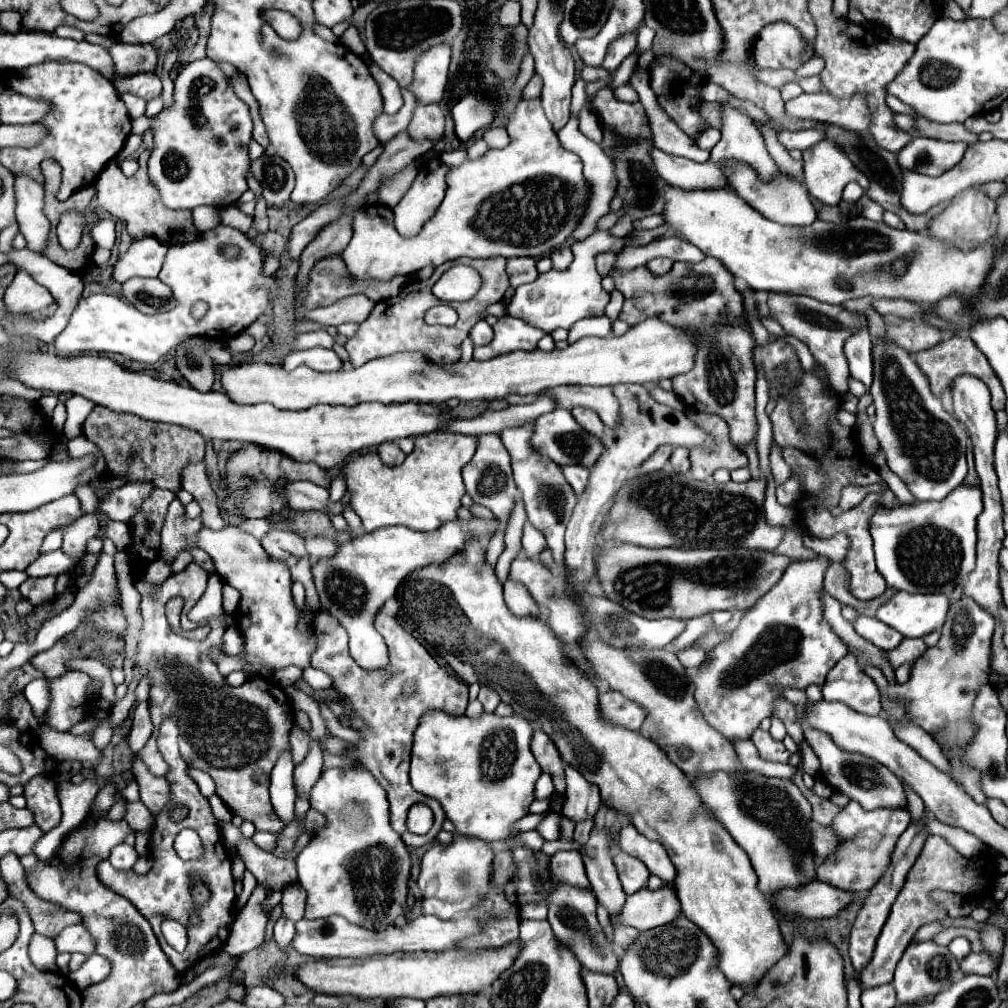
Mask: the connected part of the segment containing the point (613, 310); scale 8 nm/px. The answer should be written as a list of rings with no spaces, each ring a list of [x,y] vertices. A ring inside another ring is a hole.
[[[614,290],[610,296],[612,296],[612,298],[610,298],[608,306],[606,306],[606,316],[614,322],[614,320],[618,318],[620,310],[622,310],[622,302],[624,302],[624,298],[622,298],[622,294],[620,294],[618,290]]]

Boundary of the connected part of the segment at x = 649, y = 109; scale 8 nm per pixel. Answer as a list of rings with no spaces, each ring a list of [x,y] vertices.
[[[638,66],[634,70],[634,74],[630,76],[630,84],[632,88],[638,92],[640,102],[646,108],[646,114],[650,118],[650,126],[652,126],[652,134],[654,134],[654,146],[664,150],[666,154],[672,156],[686,156],[688,160],[696,160],[696,162],[704,162],[708,160],[710,152],[708,150],[700,150],[696,146],[696,142],[692,138],[688,138],[670,118],[668,114],[658,106],[654,92],[648,86],[648,70]]]

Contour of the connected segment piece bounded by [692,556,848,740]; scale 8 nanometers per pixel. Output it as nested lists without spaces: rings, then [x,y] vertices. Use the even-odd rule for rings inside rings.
[[[818,556],[816,560],[804,560],[804,562],[792,562],[784,576],[778,580],[778,584],[766,592],[742,618],[740,626],[734,630],[732,638],[718,644],[710,654],[710,662],[704,664],[696,676],[692,678],[696,686],[696,702],[704,714],[704,718],[714,726],[718,732],[722,732],[728,740],[736,738],[750,738],[750,730],[756,730],[764,718],[772,712],[772,702],[778,698],[776,692],[770,690],[772,684],[778,686],[790,686],[804,690],[808,684],[820,684],[826,680],[826,674],[830,668],[842,660],[848,650],[842,646],[836,634],[832,634],[830,626],[822,618],[822,604],[818,600],[818,594],[822,590],[822,578],[826,572],[828,560],[824,556]]]

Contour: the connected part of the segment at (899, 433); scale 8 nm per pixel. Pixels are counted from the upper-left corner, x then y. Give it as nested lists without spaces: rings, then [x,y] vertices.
[[[876,338],[872,348],[874,382],[870,394],[874,398],[876,420],[874,434],[892,472],[896,472],[916,496],[916,500],[942,500],[966,476],[966,430],[944,410],[940,398],[930,390],[930,382],[916,366],[910,354],[890,338]]]

